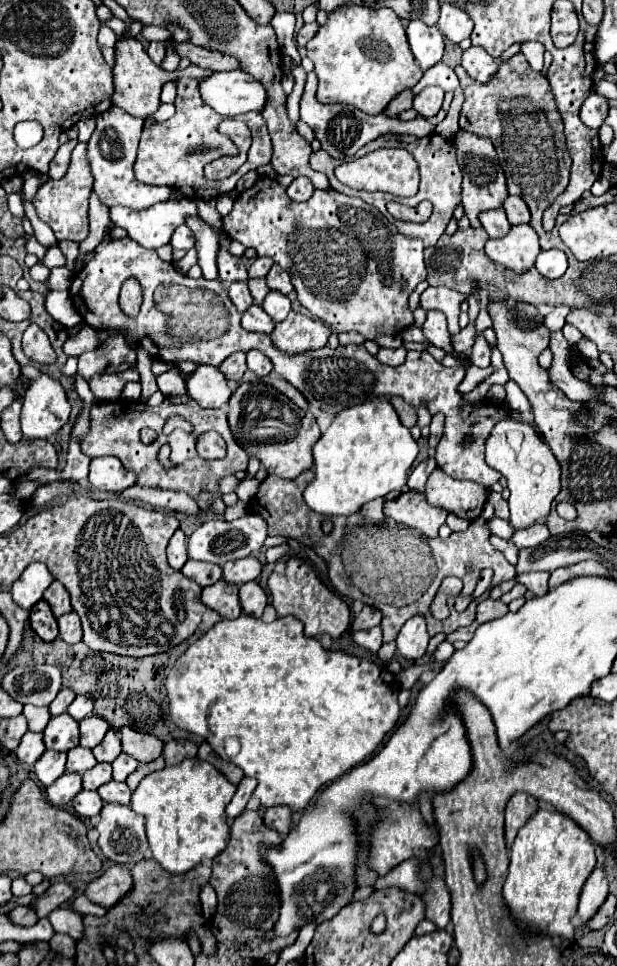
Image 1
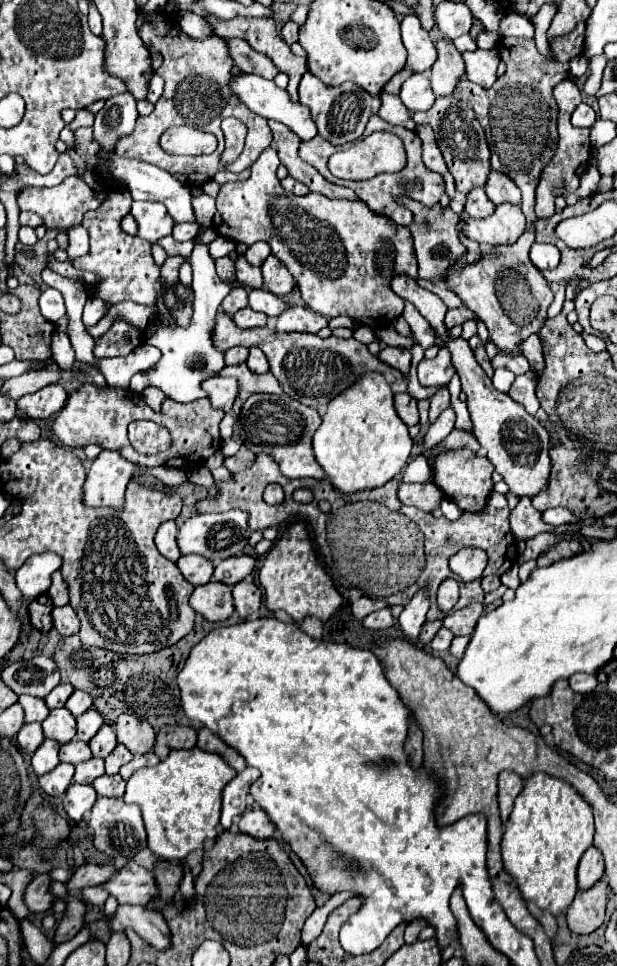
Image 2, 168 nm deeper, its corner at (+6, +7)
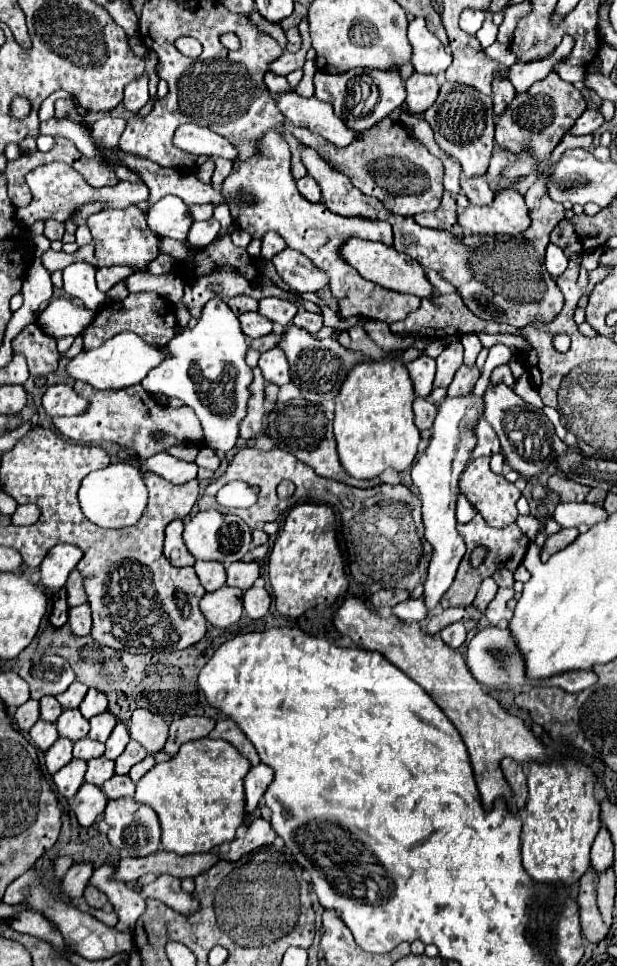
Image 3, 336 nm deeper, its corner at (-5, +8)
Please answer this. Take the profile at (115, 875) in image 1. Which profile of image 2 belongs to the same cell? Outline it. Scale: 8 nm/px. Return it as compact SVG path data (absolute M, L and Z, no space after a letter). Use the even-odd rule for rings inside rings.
M135 861L129 867L119 869L105 885L103 885L119 903L131 905L147 905L149 899L157 899L157 883L151 871L143 869Z

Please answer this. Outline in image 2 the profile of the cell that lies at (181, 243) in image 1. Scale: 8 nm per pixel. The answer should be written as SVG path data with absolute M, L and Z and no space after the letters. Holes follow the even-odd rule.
M177 223L173 227L173 237L175 241L193 241L195 235L199 233L199 225L197 223Z

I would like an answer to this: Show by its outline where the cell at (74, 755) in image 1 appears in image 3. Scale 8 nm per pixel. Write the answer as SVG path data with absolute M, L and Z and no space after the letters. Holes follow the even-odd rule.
M82 738L74 744L74 758L82 758L82 760L92 760L104 754L104 744L94 742L90 738Z

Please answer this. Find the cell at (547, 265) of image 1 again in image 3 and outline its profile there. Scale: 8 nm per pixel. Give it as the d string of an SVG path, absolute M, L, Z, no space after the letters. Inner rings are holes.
M548 244L546 248L546 270L552 276L560 276L568 268L568 256L556 244Z

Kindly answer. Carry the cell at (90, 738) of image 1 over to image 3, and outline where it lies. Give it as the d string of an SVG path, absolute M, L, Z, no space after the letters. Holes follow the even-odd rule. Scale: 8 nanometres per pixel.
M110 712L98 714L98 716L90 718L90 732L88 732L88 736L90 736L92 740L106 742L108 736L110 736L110 732L114 730L114 726L116 726L114 714L110 714Z

